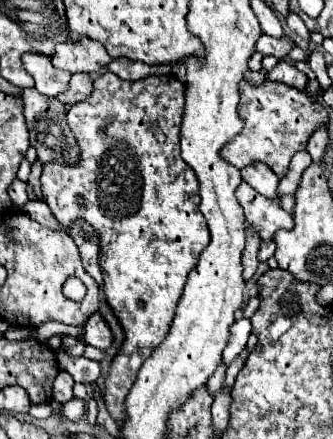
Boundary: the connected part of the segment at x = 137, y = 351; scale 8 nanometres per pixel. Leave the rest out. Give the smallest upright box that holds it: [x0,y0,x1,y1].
[42,73,210,423]

